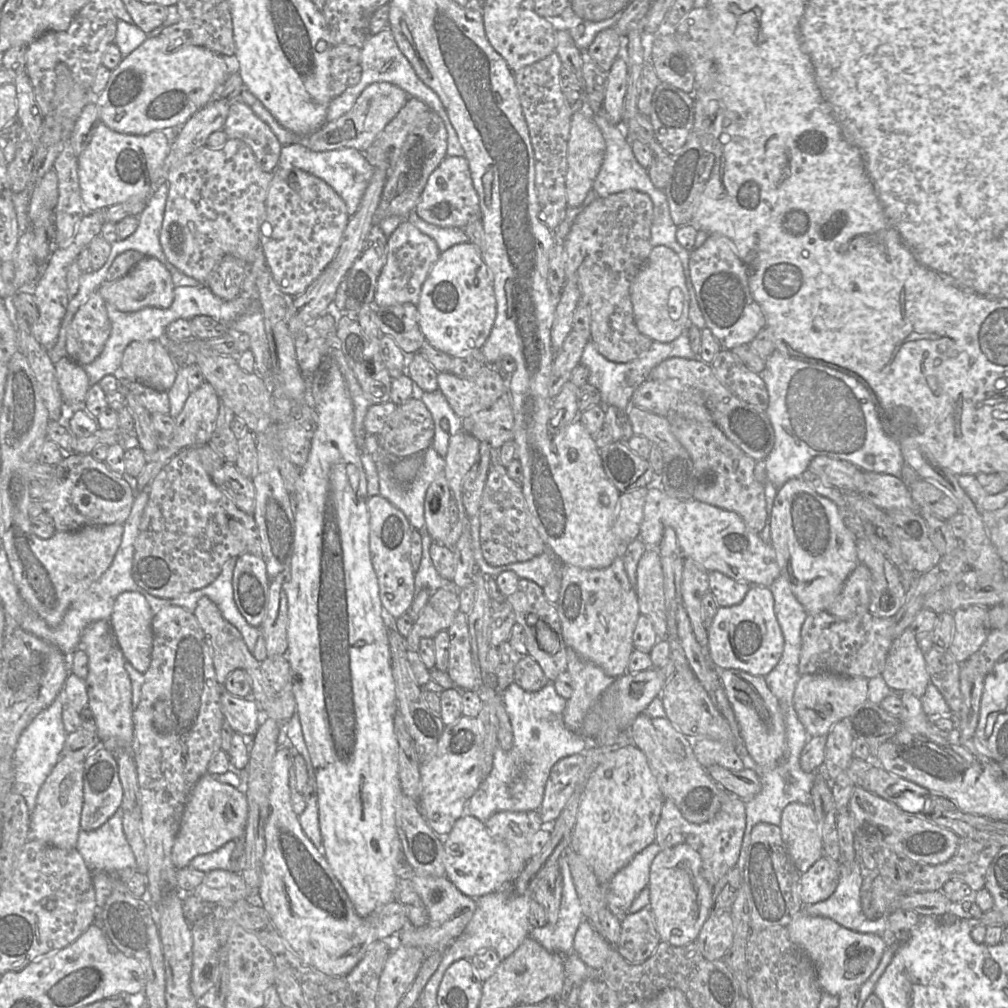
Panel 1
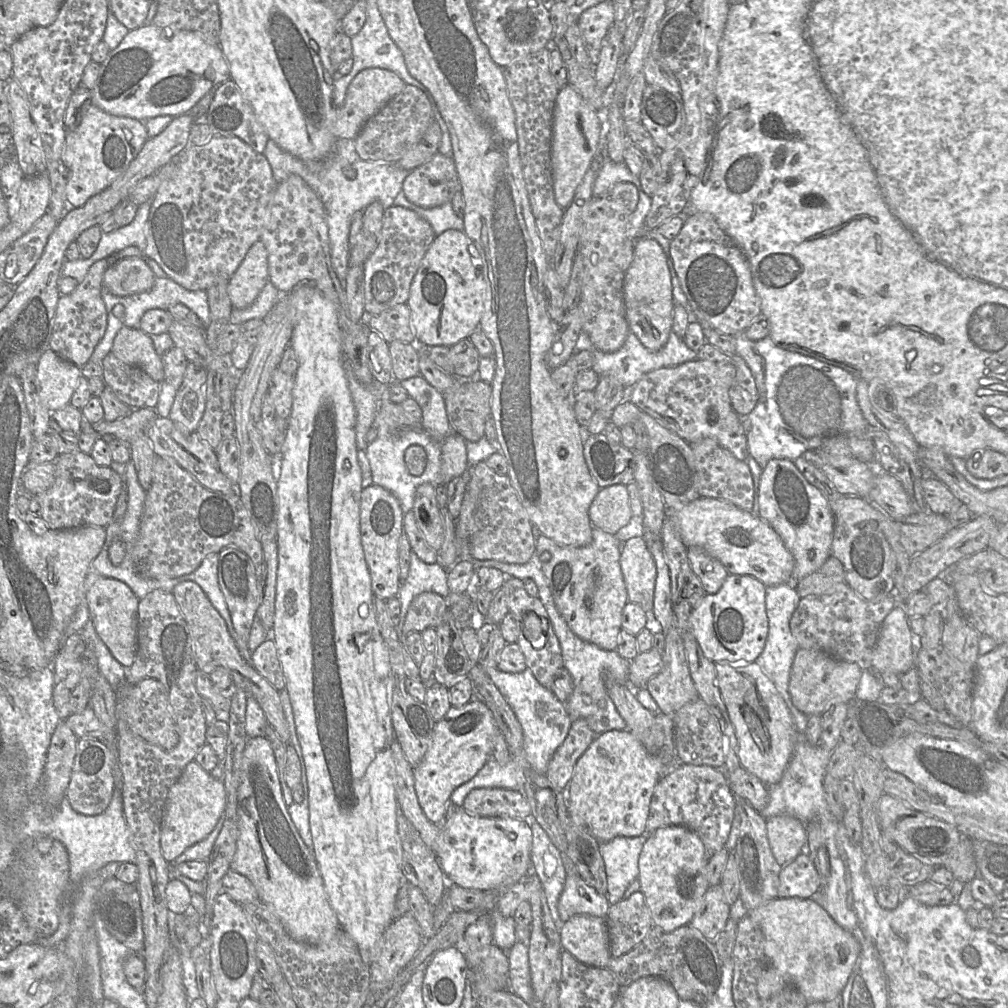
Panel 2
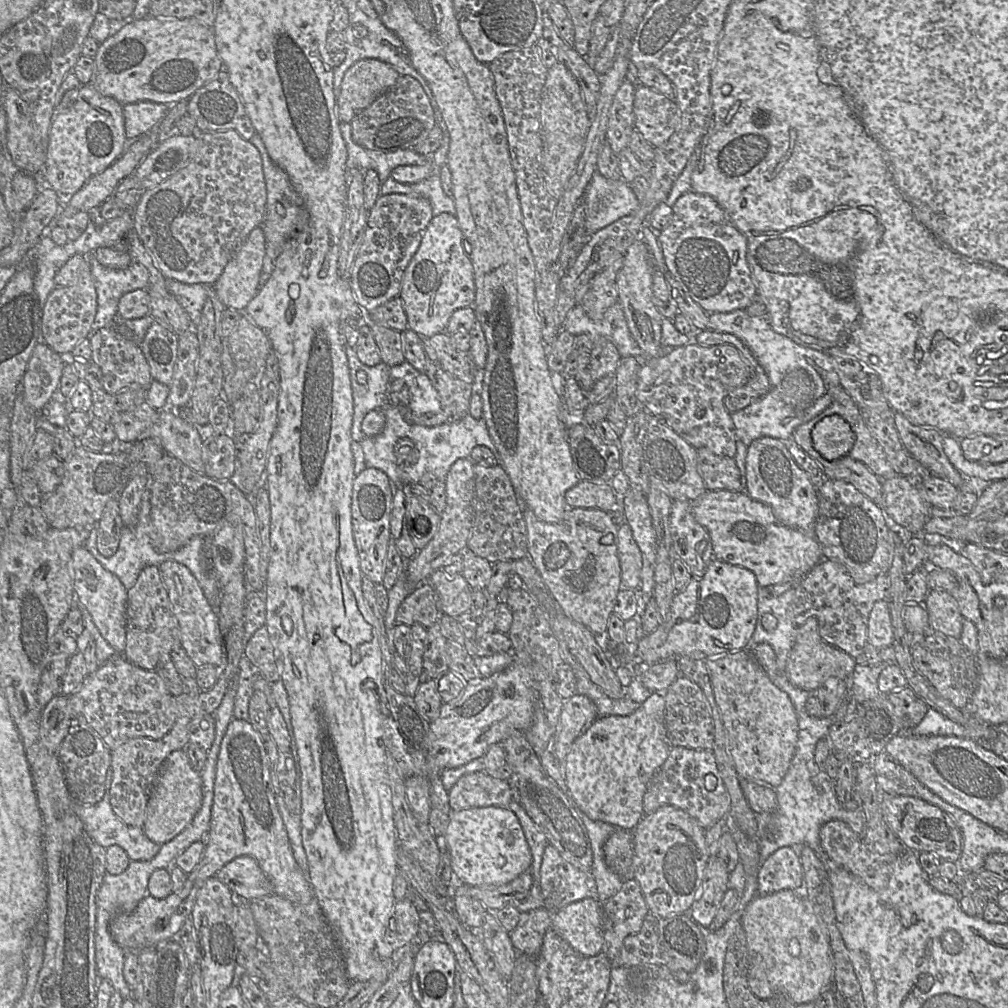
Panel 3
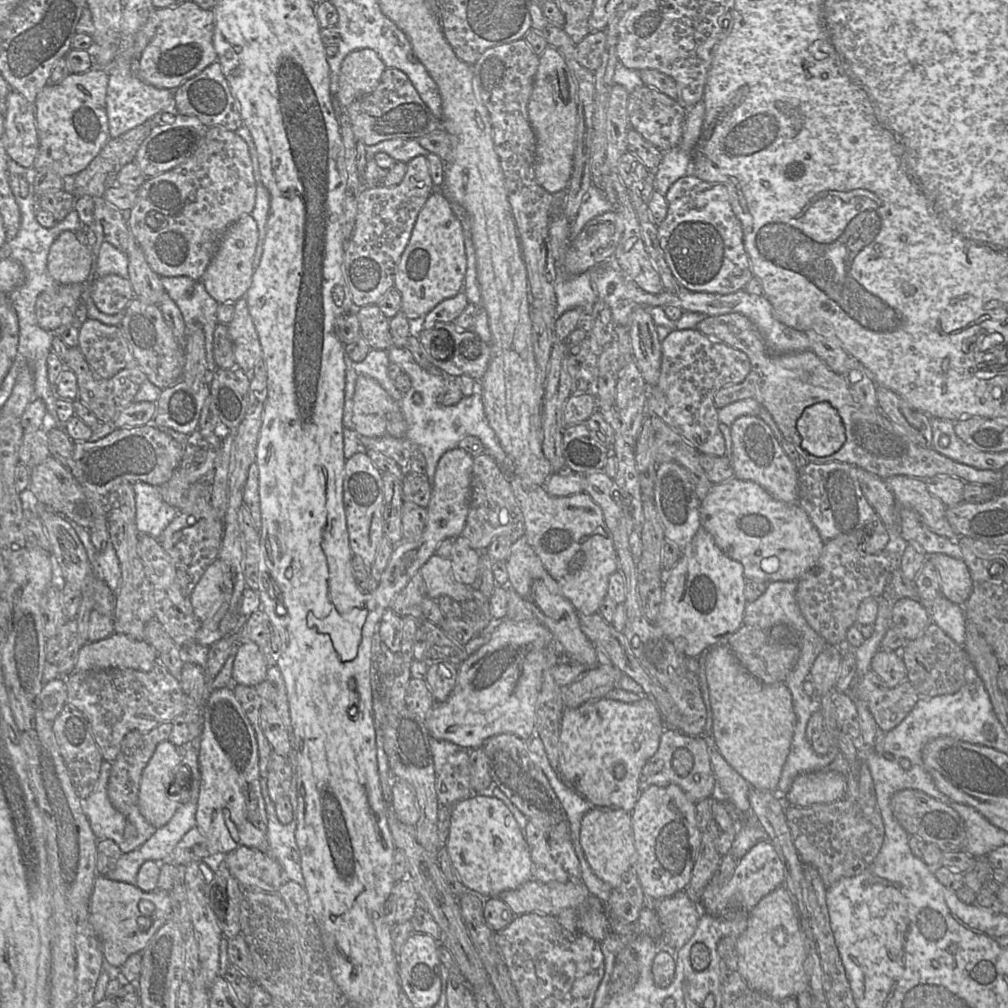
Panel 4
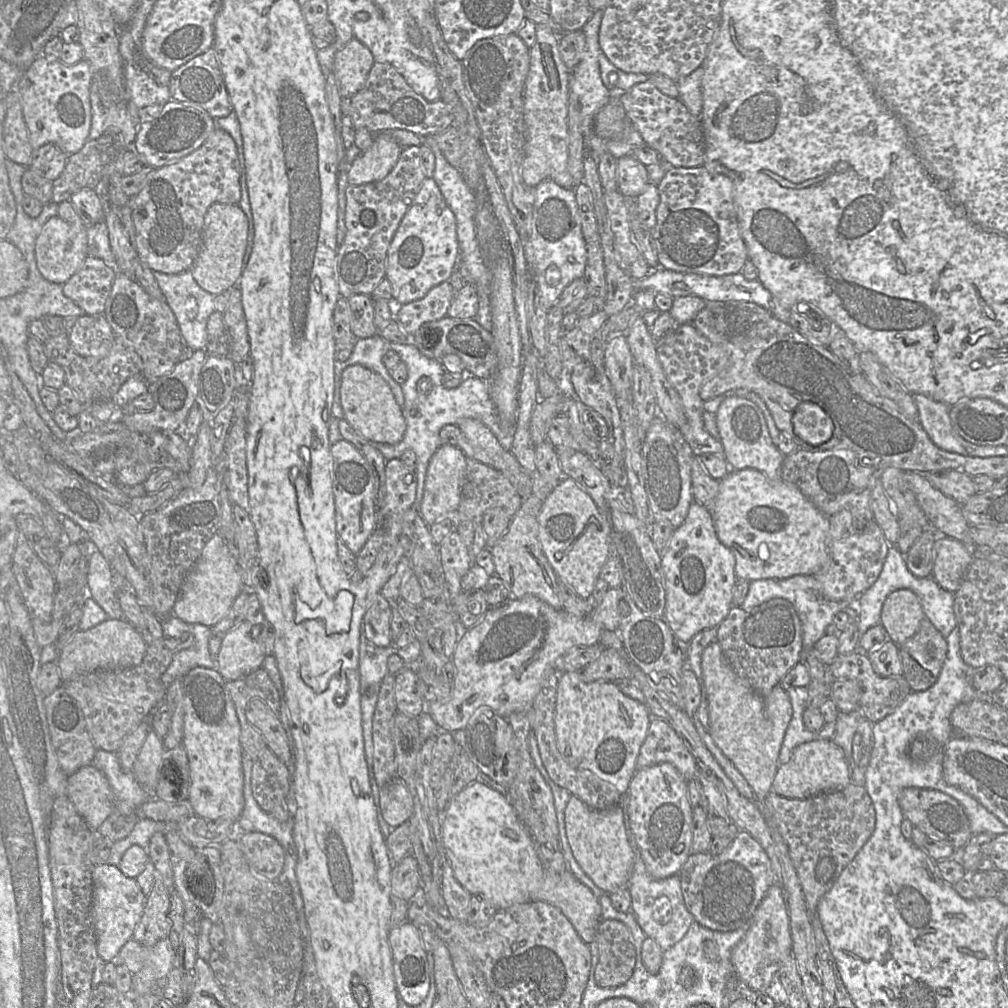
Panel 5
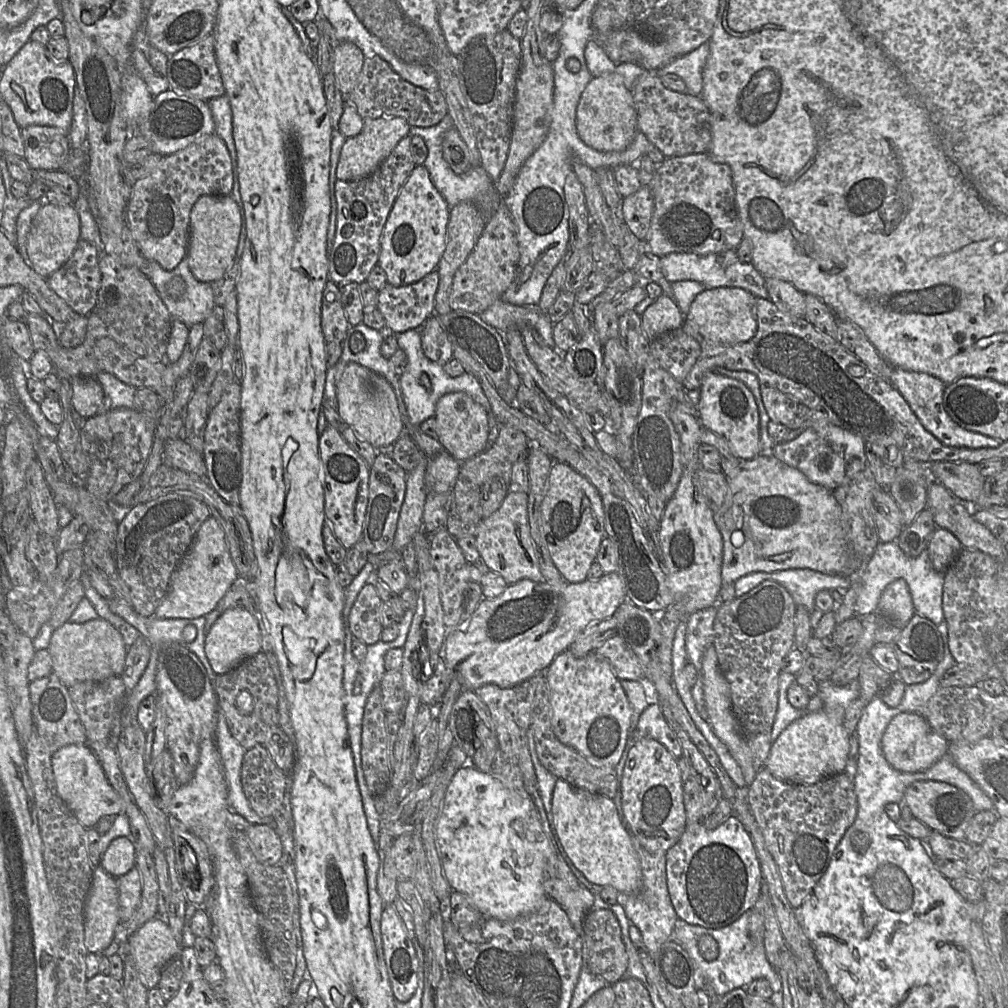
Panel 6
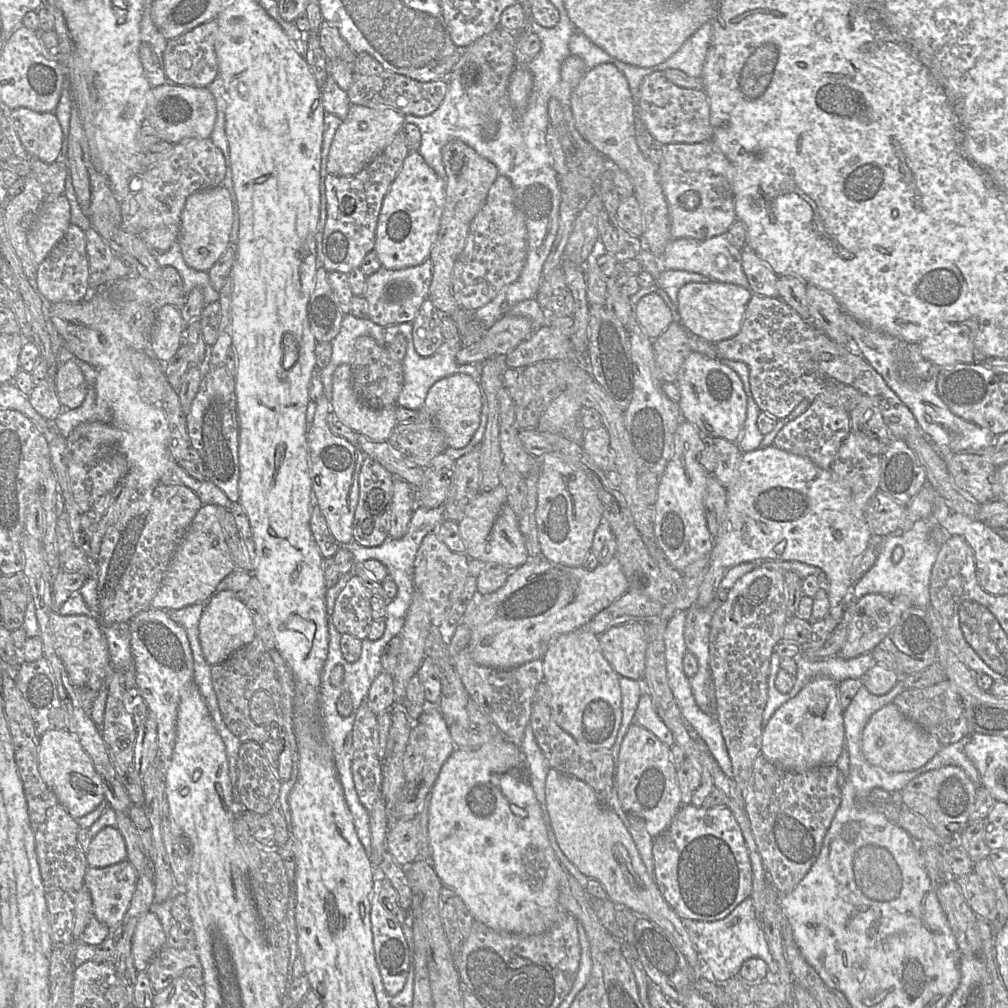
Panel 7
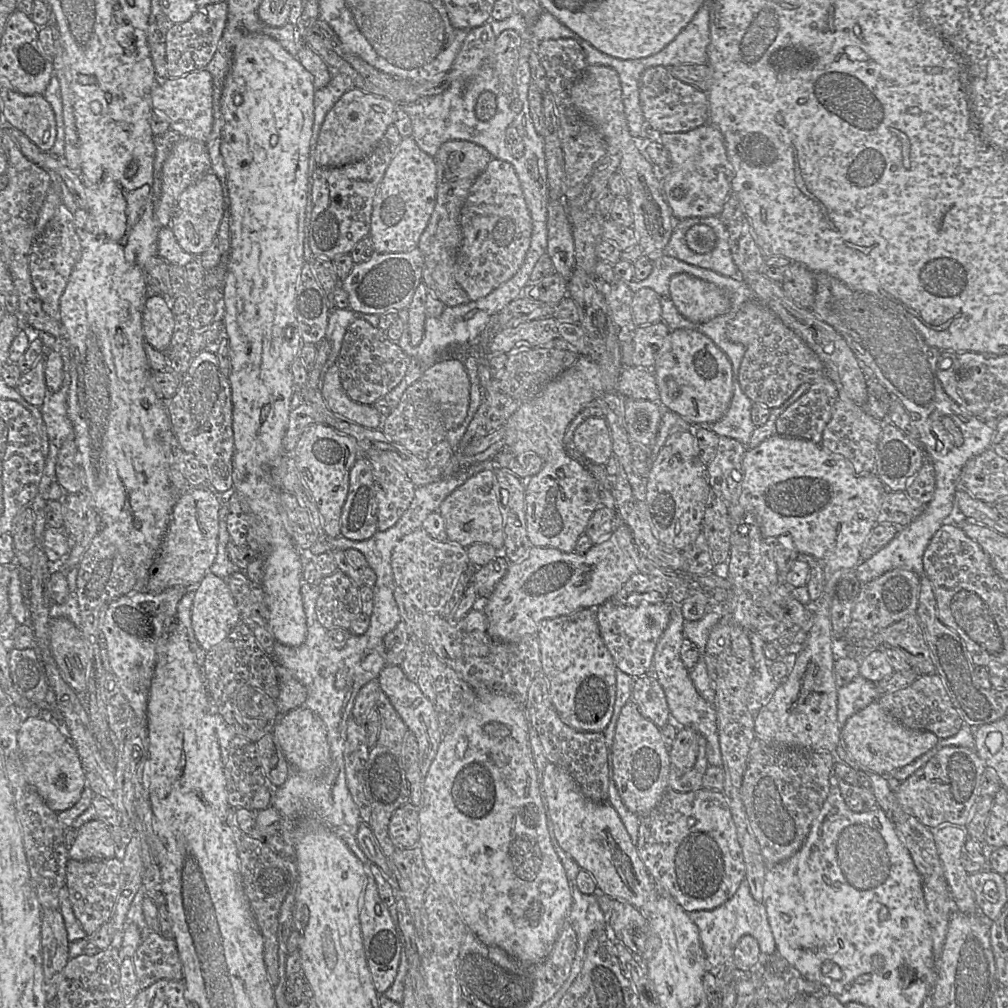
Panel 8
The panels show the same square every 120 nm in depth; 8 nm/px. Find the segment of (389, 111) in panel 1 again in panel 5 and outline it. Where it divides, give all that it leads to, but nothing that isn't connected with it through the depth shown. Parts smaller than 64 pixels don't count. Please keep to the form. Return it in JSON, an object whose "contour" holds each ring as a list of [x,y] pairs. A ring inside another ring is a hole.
{"contour":[[[357,39],[337,51],[333,73],[340,97],[347,98],[361,90],[374,63],[371,51]]]}

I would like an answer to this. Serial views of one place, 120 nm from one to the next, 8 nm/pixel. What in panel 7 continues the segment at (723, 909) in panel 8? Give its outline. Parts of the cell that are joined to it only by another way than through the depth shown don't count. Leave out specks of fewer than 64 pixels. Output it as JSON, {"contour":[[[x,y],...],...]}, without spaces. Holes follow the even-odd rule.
{"contour":[[[751,897],[744,899],[721,920],[704,922],[682,919],[682,921],[703,965],[712,974],[717,985],[722,985],[729,979],[738,976],[743,962],[753,957],[765,961],[768,970],[778,974],[777,963],[769,951],[765,934],[755,916]]]}

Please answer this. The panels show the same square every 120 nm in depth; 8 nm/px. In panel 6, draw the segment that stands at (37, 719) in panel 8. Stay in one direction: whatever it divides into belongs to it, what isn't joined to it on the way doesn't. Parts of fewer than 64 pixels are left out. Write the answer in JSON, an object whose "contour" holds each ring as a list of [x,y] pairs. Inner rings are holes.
{"contour":[[[73,744],[51,756],[54,781],[59,797],[85,828],[92,828],[105,816],[124,815],[125,803],[108,783],[105,774],[87,745]]]}

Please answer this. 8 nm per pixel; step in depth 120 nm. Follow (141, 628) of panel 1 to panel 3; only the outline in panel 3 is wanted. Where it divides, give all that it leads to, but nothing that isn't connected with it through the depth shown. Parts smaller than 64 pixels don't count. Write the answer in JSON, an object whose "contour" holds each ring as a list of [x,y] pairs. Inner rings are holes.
{"contour":[[[77,547],[72,553],[73,589],[80,605],[86,609],[101,636],[117,654],[126,648],[127,589],[117,576],[105,570],[86,549]]]}

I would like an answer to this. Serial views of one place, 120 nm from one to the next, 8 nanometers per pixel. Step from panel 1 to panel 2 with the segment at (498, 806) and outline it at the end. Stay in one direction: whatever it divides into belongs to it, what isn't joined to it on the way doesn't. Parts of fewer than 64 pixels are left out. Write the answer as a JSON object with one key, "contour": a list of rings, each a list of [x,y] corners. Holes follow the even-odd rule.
{"contour":[[[499,669],[486,671],[521,725],[527,761],[536,772],[546,774],[552,755],[563,743],[571,727],[572,720],[566,704],[560,702],[551,689],[542,686],[529,669],[521,673],[506,673]],[[492,757],[466,783],[457,787],[451,794],[451,802],[459,809],[468,793],[477,788],[503,788],[521,791],[524,783],[522,769],[512,760],[505,765],[498,764]]]}

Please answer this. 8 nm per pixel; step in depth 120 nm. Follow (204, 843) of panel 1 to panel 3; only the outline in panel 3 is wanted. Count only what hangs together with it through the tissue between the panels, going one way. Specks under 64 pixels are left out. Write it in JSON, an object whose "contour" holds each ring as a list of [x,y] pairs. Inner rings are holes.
{"contour":[[[176,750],[166,758],[162,771],[149,798],[143,826],[145,835],[157,845],[163,845],[180,834],[193,820],[203,800],[203,783],[184,750]]]}

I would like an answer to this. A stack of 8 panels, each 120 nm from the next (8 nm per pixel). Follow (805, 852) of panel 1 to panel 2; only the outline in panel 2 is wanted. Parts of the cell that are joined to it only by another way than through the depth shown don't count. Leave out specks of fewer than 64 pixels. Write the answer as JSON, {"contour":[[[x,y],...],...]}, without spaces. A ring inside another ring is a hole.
{"contour":[[[779,814],[766,819],[767,837],[777,862],[784,866],[805,851],[806,824],[790,814]]]}

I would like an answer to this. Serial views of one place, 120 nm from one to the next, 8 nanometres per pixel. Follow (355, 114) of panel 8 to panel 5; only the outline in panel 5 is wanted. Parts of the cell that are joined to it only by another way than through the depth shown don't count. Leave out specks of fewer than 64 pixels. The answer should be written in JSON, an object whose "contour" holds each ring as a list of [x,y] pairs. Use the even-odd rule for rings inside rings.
{"contour":[[[390,133],[374,134],[372,145],[351,162],[347,171],[348,183],[362,185],[384,179],[395,167],[402,149]]]}

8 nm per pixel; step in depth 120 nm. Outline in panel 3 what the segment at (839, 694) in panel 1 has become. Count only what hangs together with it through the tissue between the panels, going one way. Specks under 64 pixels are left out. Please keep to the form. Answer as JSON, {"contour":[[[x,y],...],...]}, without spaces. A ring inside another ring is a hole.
{"contour":[[[810,617],[797,629],[796,641],[787,663],[787,676],[794,686],[814,692],[830,677],[847,680],[852,676],[855,665],[856,661],[851,656],[821,638],[817,619]]]}

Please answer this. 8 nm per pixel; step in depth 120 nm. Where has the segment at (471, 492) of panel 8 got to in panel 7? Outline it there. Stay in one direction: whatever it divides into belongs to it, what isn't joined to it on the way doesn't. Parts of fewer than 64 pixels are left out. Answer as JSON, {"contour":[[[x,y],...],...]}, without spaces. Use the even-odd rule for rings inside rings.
{"contour":[[[501,485],[486,493],[479,493],[469,504],[469,511],[458,523],[466,555],[502,567],[507,571],[523,565],[529,555],[519,529],[518,517],[509,506],[507,492]]]}

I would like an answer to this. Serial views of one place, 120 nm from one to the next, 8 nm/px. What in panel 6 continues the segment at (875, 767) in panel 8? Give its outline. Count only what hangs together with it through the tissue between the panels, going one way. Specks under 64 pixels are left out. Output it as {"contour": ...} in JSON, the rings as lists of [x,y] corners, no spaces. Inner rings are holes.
{"contour":[[[903,712],[888,724],[881,740],[881,748],[886,760],[894,769],[915,773],[928,769],[945,755],[948,752],[948,741],[933,730],[921,715]]]}

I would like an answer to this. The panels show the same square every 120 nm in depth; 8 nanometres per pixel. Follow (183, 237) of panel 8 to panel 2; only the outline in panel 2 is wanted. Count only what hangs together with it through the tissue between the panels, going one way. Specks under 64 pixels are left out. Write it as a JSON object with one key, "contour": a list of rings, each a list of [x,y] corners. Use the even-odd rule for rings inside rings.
{"contour":[[[259,239],[246,253],[237,270],[229,278],[227,293],[233,308],[251,305],[269,281],[268,254]]]}

